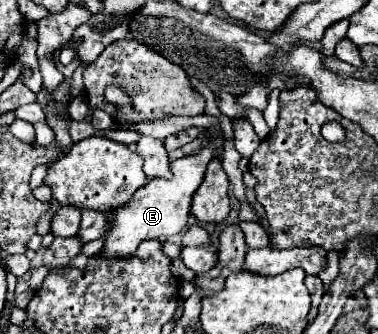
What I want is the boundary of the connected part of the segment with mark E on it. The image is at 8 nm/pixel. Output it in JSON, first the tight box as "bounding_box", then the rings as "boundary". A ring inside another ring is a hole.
{"bounding_box":[99,136,225,258],"boundary":[[[223,136],[211,138],[211,140],[203,142],[197,154],[183,156],[183,158],[171,162],[171,166],[169,166],[171,174],[173,174],[171,180],[153,178],[153,180],[147,182],[147,186],[137,190],[133,200],[115,212],[113,226],[111,226],[107,238],[105,238],[105,246],[99,252],[99,258],[129,256],[145,240],[151,240],[151,238],[167,240],[169,236],[181,232],[187,226],[187,218],[189,218],[189,210],[191,210],[191,200],[193,200],[193,194],[197,192],[197,188],[203,182],[207,164],[213,158],[221,158],[223,146],[225,146],[225,138]]]}

